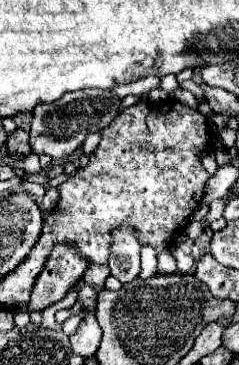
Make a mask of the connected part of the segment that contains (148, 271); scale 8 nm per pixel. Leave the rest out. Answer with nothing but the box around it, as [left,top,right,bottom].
[140,247,158,279]

